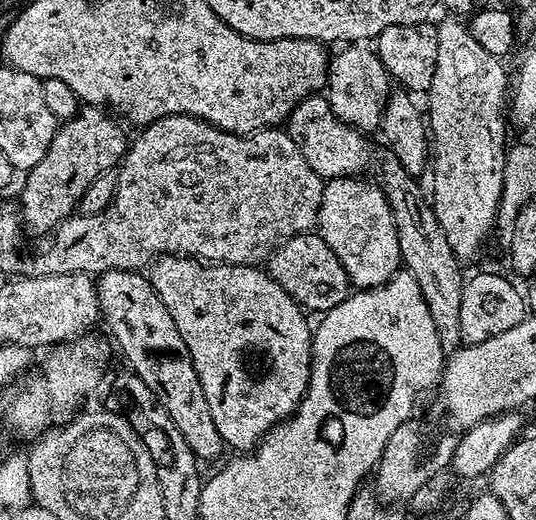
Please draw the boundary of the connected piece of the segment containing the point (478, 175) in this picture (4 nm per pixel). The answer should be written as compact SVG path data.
M453 16L446 18L445 23L437 26L439 57L427 92L431 174L433 170L431 201L439 228L443 228L447 244L451 244L451 252L468 264L497 225L507 153L507 74L505 78L502 59L491 56L471 36L464 21Z

